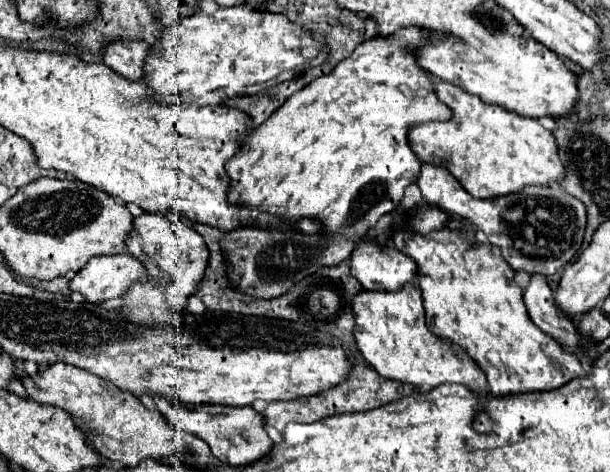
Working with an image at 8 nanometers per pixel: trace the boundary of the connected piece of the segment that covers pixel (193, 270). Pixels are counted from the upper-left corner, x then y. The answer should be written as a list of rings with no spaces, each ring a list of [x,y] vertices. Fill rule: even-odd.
[[[141,214],[135,218],[135,234],[127,238],[127,250],[139,258],[149,270],[149,284],[135,284],[123,296],[125,306],[121,308],[123,318],[131,322],[169,322],[181,326],[181,312],[185,312],[187,298],[195,292],[203,278],[209,250],[201,234],[197,234],[185,222],[169,222],[159,214]]]

